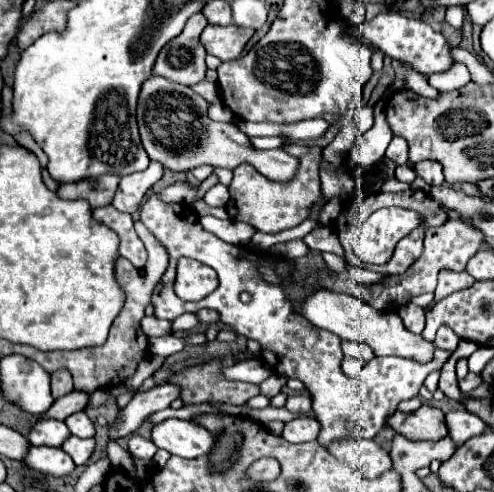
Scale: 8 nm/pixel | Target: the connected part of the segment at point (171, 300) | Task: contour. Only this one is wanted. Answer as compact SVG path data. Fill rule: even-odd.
M152 194L142 204L140 220L170 256L170 264L152 292L154 316L172 322L186 312L198 312L202 308L218 310L226 326L246 338L254 338L260 344L262 360L272 366L274 374L298 378L304 382L312 398L314 418L322 426L318 442L324 448L342 438L374 438L388 424L388 418L396 412L396 406L402 400L416 398L424 378L432 370L440 370L450 356L450 352L446 350L436 350L434 360L428 364L418 364L396 356L372 358L368 364L364 364L362 374L358 378L348 378L340 368L344 358L342 340L336 338L332 332L320 330L308 320L304 320L302 300L290 298L290 290L296 282L294 270L288 272L288 278L282 284L264 282L262 274L258 274L256 262L252 258L240 258L242 254L238 254L238 246L216 238L212 232L206 232L188 206L176 202L166 204L160 200L160 194ZM180 256L194 258L216 270L220 284L204 300L186 302L174 292L174 272ZM240 292L250 292L252 302L244 304L238 298Z

